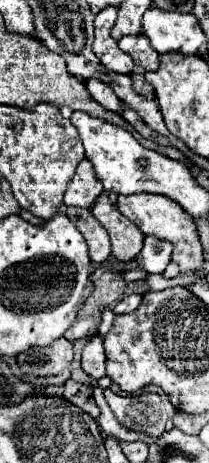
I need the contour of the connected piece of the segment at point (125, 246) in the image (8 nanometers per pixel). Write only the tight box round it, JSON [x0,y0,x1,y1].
[92,193,144,261]

